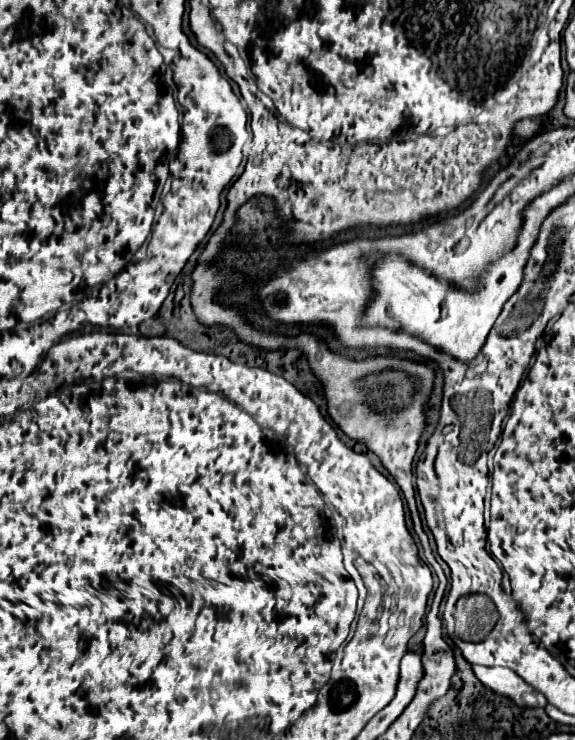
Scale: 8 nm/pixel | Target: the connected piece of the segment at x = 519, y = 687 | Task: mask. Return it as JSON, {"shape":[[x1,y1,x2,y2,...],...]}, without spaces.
{"shape":[[472,666,476,678,490,690,494,690,500,696,506,696,514,700,516,704,522,704,522,694,532,692,532,688,510,668,488,668,488,666]]}

